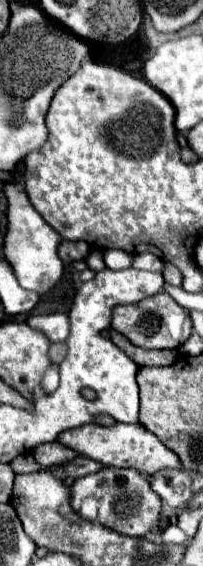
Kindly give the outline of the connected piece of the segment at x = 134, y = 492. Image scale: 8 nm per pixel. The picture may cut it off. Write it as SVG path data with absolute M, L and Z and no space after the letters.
M105 467L105 469L101 469L101 473L93 473L89 477L75 479L71 485L73 509L79 509L83 499L87 499L87 497L97 497L101 501L97 521L101 525L107 525L109 529L121 533L121 535L143 537L159 521L161 499L157 497L157 493L153 493L149 481L141 473L137 473L135 469Z

